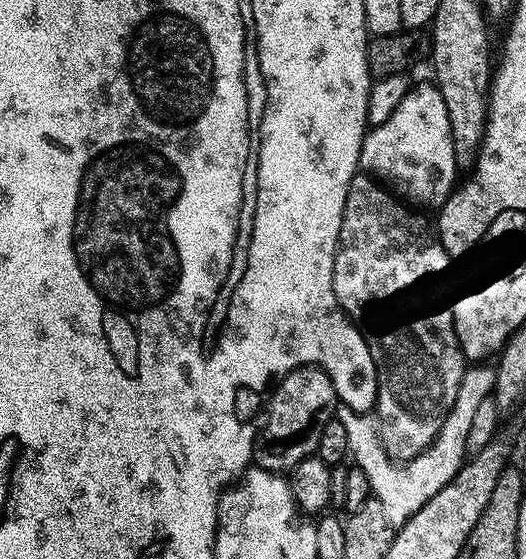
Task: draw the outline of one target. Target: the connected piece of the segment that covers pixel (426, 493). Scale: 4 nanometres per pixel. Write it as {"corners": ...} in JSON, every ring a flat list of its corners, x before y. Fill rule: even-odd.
{"corners":[[475,364,472,366,475,366,472,370,471,367,464,369,463,379,457,392,457,400,453,400,453,408,445,416,438,436,431,442,429,448,425,448,416,458,411,458,407,462,398,463,394,458,387,455,383,442,379,438,376,423,370,417,355,414,348,406,342,404,336,406,335,418,339,419,341,424,345,426,350,457,355,457,354,465,361,472,365,472,365,480,369,480,371,494,379,501,381,508,385,508,385,517,389,519,391,526,398,528,405,525,413,516,413,512,417,512,417,508,421,508,421,504,425,504,425,500,437,496,437,492,441,492,441,488,445,488,445,484,449,484,449,480,453,480,455,473,465,465,465,459,468,457,466,441,473,416,476,414,476,409,480,407,481,400,492,397,495,389,495,366,491,364]]}

